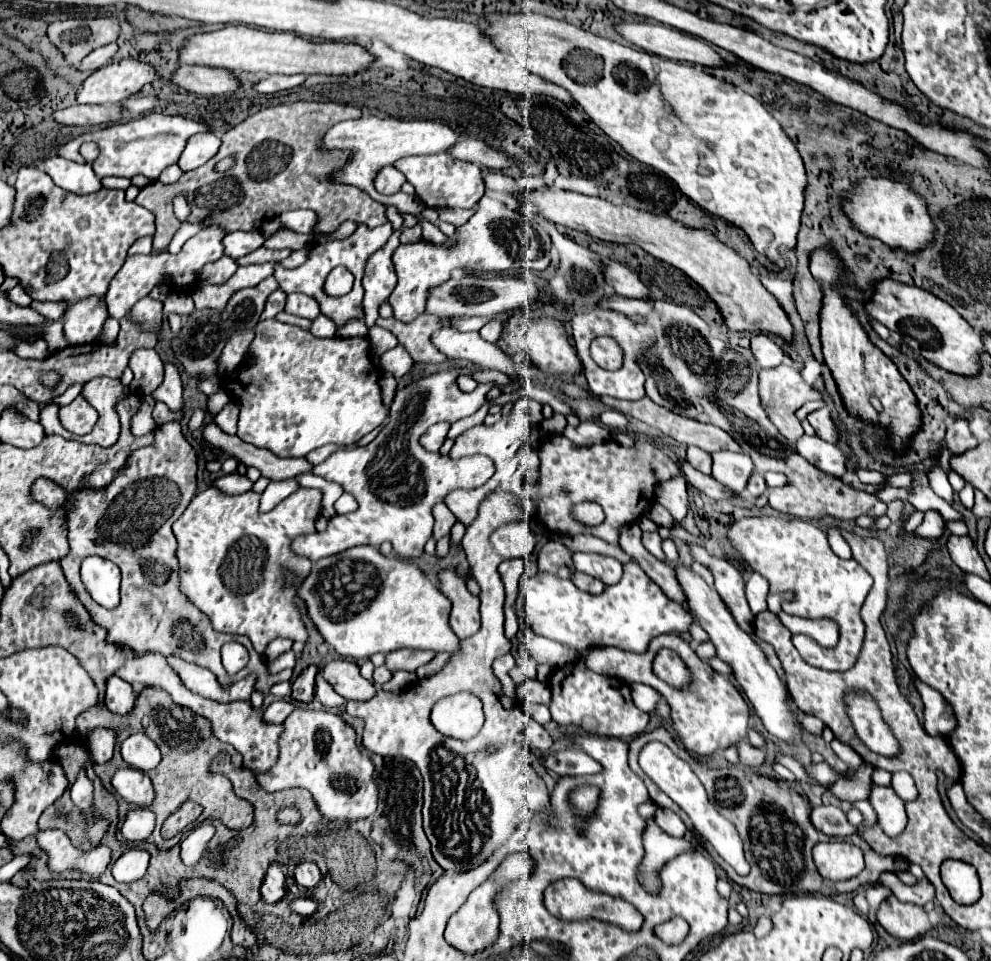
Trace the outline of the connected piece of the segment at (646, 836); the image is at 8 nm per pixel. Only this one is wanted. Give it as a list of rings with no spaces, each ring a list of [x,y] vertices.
[[[654,817],[646,819],[646,829],[642,833],[642,841],[644,841],[644,847],[646,847],[646,857],[644,857],[644,863],[642,863],[642,879],[640,881],[650,893],[656,893],[658,891],[658,879],[656,879],[658,869],[666,861],[676,857],[678,853],[692,849],[692,845],[686,839],[676,839],[676,837],[664,833],[656,825]]]

